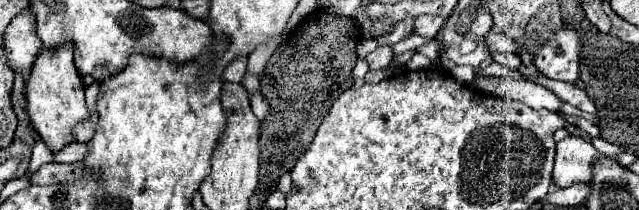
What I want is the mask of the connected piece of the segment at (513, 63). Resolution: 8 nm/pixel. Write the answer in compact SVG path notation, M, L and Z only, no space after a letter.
M492 53L492 59L500 65L504 65L506 69L512 69L512 71L516 71L522 65L520 57L514 55L514 53Z

